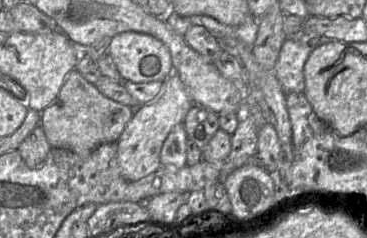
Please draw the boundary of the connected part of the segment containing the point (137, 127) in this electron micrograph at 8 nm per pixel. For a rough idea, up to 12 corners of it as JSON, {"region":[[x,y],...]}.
{"region":[[180,77],[131,108],[116,143],[120,173],[138,181],[161,166],[165,139],[192,106]]}

